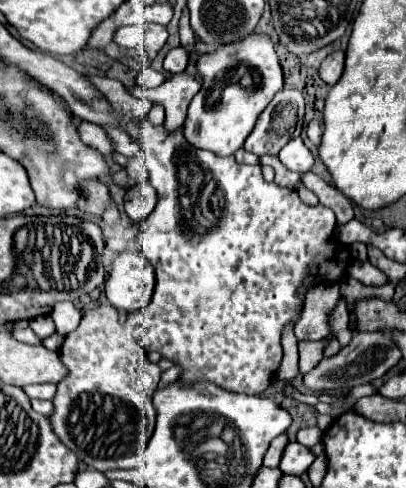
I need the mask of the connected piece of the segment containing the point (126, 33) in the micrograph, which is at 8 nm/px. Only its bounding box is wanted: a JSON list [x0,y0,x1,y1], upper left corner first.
[115,27,141,47]

